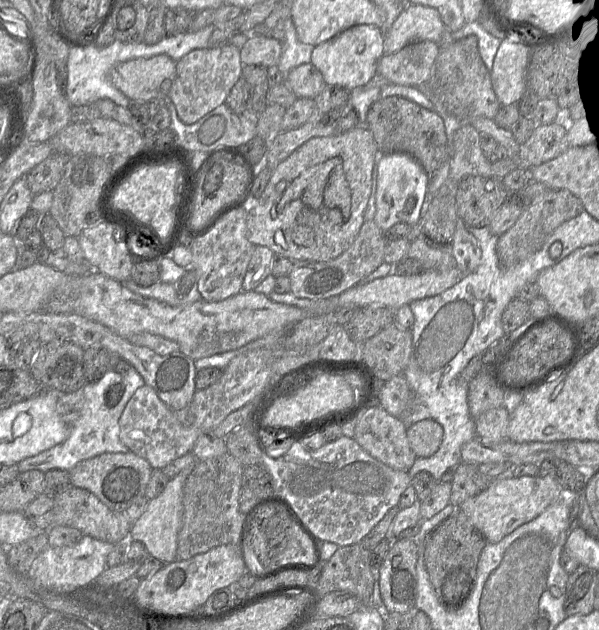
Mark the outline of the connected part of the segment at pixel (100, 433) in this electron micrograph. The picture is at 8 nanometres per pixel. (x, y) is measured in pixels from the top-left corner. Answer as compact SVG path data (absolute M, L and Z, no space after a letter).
M132 366L124 373L107 371L97 382L85 384L83 387L84 405L80 417L70 426L69 435L60 444L17 464L20 473L38 470L70 471L79 462L104 453L127 453L130 450L119 437L119 418L135 391L144 386L142 376Z

